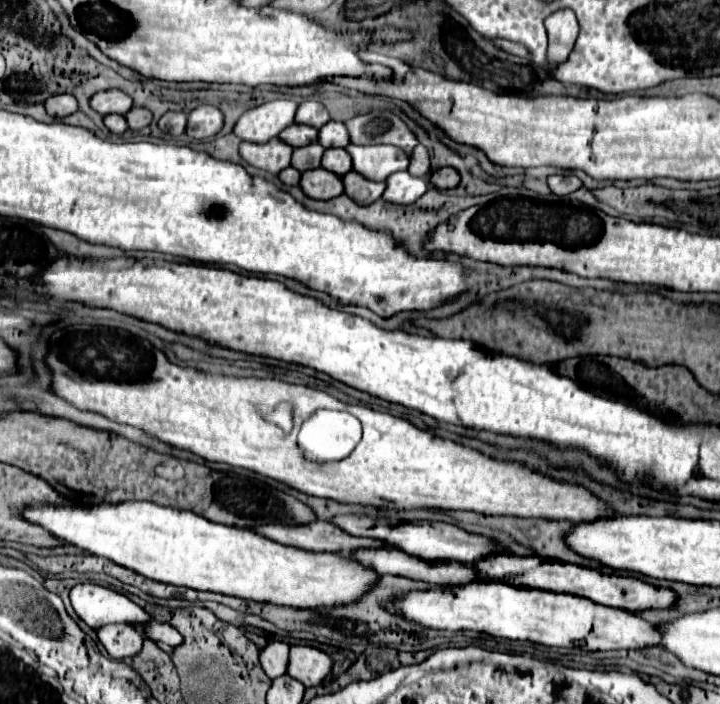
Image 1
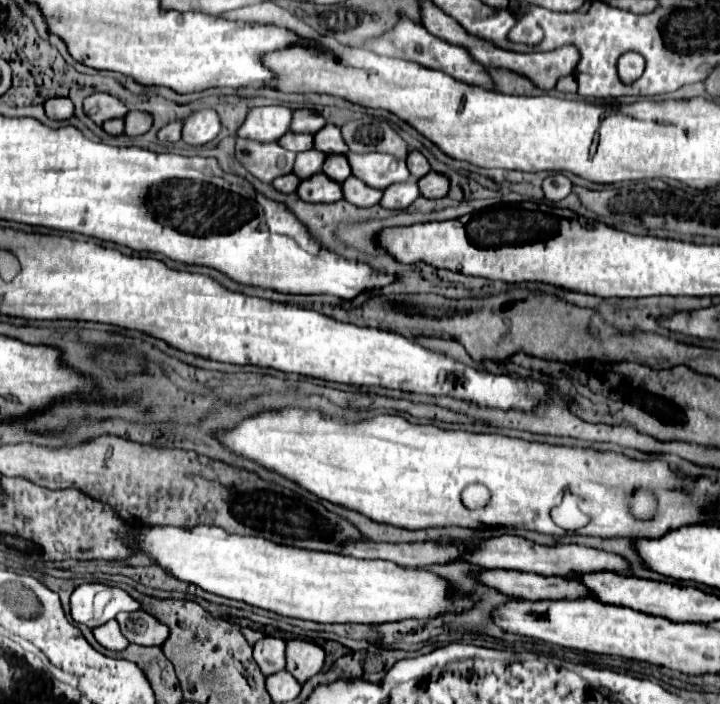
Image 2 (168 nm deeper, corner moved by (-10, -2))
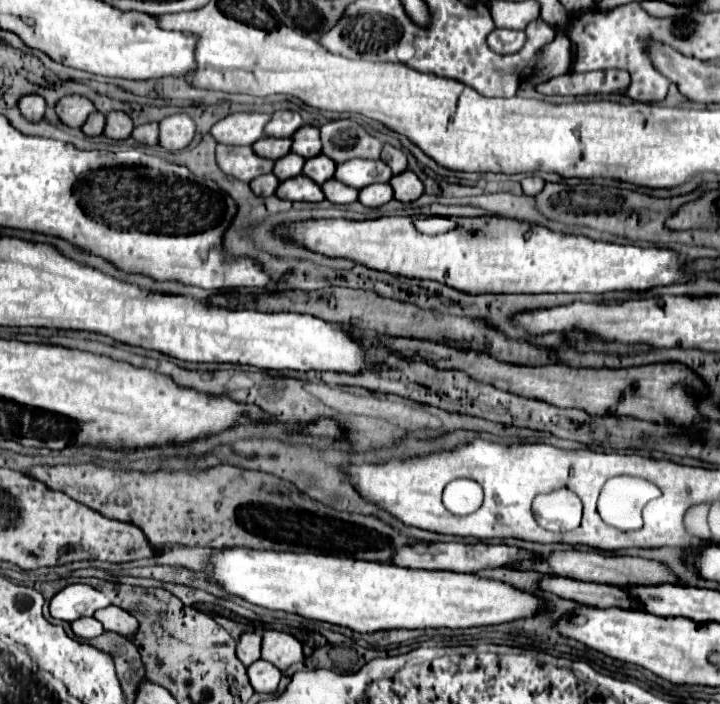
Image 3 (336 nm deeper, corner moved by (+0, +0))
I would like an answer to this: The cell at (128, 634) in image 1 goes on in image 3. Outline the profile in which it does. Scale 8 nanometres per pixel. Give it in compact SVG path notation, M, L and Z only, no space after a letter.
M81 618L81 620L75 620L71 622L71 628L75 632L75 636L83 638L83 640L91 640L95 636L101 636L105 630L103 630L103 624L95 618Z

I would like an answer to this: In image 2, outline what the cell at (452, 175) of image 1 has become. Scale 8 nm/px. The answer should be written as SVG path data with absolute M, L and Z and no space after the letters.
M431 170L419 180L419 192L423 198L429 198L429 200L443 198L449 192L449 180L443 174L437 174Z

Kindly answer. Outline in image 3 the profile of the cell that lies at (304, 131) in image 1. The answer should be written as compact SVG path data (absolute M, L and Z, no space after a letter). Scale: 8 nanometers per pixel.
M263 136L253 144L253 150L259 156L271 156L271 160L277 160L281 156L287 156L291 152L291 138L273 138L273 136Z

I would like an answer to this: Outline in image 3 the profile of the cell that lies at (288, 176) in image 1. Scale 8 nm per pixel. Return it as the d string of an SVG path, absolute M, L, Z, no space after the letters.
M265 174L251 182L251 188L257 196L273 196L277 186L279 186L279 178L275 174Z

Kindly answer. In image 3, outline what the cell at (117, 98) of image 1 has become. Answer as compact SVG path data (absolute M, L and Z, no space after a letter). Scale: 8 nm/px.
M71 94L71 96L65 96L59 100L57 104L57 114L59 118L67 124L67 126L75 126L75 128L81 128L81 124L87 122L89 114L95 112L95 104L85 98L85 96L79 96L79 94Z

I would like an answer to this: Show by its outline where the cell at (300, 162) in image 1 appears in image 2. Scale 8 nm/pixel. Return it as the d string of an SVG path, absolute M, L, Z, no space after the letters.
M307 150L307 152L299 152L295 166L293 166L293 174L299 176L301 180L321 172L321 166L325 162L325 154L319 150Z

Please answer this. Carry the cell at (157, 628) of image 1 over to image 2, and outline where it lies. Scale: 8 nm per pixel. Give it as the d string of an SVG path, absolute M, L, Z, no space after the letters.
M143 610L123 612L115 620L119 622L123 636L133 644L159 646L169 636L169 628L163 626L157 618L153 618L151 614L147 614Z

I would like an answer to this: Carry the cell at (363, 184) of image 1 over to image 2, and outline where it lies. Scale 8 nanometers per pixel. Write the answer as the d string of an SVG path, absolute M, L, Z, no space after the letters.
M355 176L347 178L347 180L341 184L341 190L343 190L343 198L345 198L347 202L351 202L353 206L359 206L359 208L375 206L375 204L379 204L379 198L383 196L381 190L375 190L375 188L367 186L365 182L361 182L361 180L355 178Z

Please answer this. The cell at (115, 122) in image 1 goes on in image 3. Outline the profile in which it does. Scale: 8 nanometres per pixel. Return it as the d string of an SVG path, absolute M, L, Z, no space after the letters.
M93 112L91 116L89 116L89 120L83 124L83 128L81 128L87 136L99 136L99 134L103 134L103 130L105 130L105 116L101 114L101 112Z

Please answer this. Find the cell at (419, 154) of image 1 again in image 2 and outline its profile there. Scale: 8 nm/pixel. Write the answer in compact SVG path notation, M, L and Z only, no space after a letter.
M409 150L409 154L407 154L407 168L409 168L409 172L415 178L421 178L423 174L427 174L431 170L427 158L421 152L417 152L417 150Z

